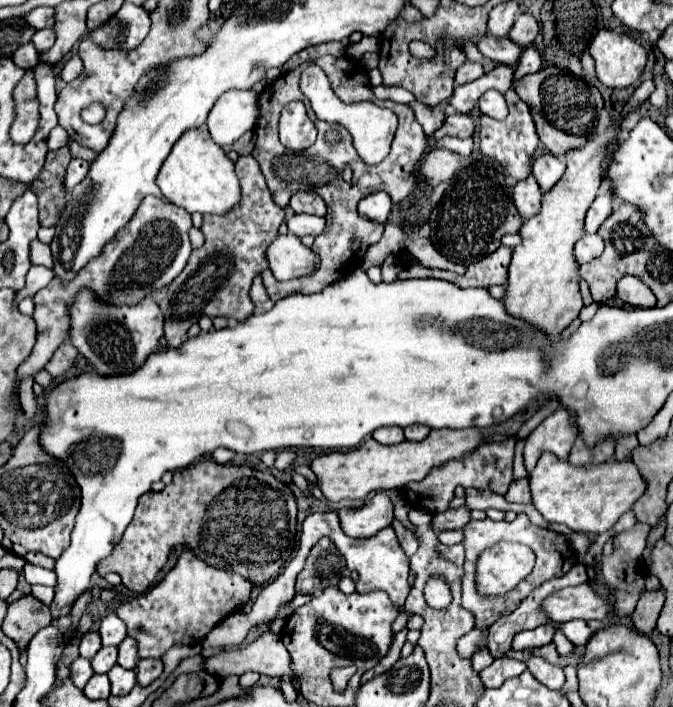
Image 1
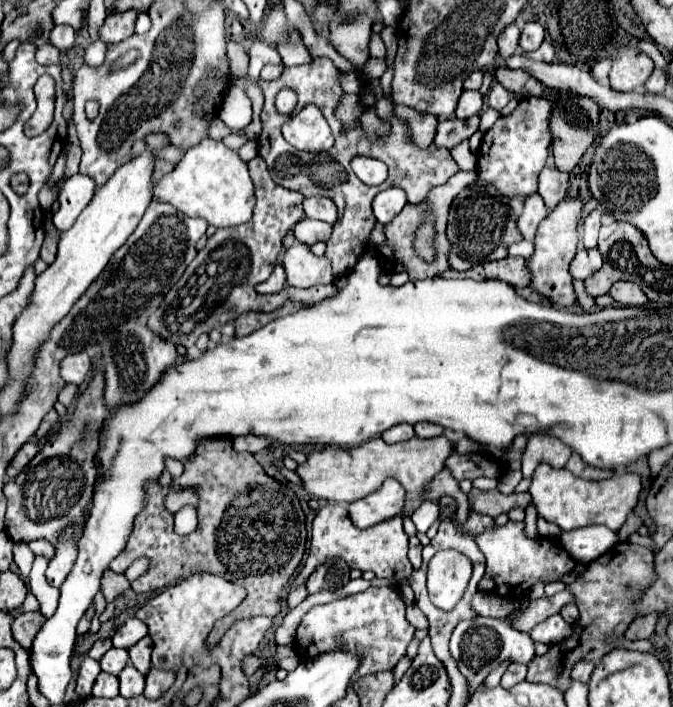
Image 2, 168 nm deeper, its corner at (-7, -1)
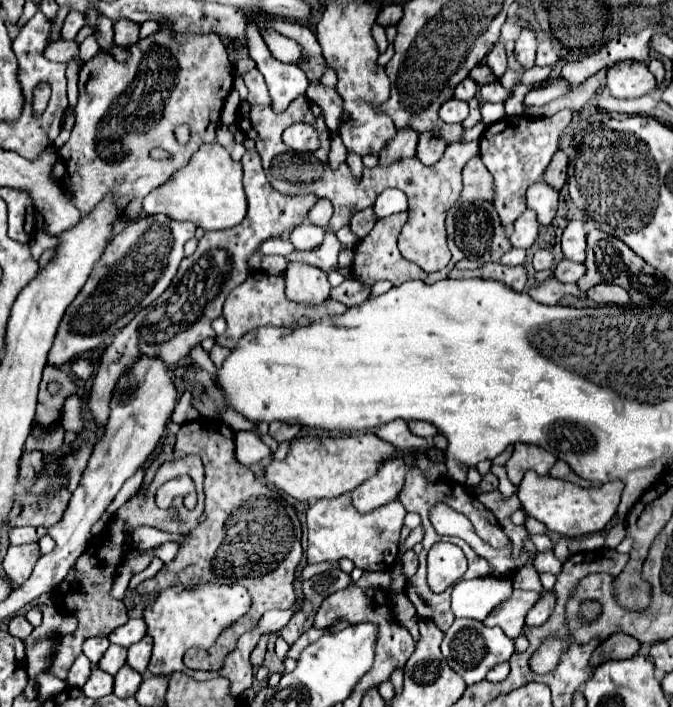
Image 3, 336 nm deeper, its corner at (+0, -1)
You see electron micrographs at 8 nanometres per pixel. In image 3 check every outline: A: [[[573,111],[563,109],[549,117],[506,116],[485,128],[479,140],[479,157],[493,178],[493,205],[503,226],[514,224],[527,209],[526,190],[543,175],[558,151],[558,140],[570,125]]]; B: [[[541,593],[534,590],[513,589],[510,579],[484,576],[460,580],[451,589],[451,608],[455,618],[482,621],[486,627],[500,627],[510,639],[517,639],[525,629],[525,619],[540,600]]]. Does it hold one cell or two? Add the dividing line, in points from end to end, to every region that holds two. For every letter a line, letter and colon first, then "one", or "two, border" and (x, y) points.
A: one
B: two, border (513, 589), (511, 594), (482, 621)

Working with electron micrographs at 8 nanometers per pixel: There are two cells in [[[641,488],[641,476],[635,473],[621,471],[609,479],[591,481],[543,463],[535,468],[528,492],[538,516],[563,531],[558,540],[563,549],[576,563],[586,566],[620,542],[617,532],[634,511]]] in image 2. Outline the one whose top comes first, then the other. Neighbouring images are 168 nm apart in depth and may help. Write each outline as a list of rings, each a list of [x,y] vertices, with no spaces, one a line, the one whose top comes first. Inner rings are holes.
[[[543,463],[535,468],[528,492],[538,516],[558,525],[563,532],[591,525],[605,525],[618,531],[634,511],[641,488],[641,476],[635,473],[621,471],[609,479],[591,481],[575,477],[564,468],[555,469]]]
[[[591,525],[563,532],[558,541],[576,563],[586,566],[620,542],[617,532],[605,525]]]

